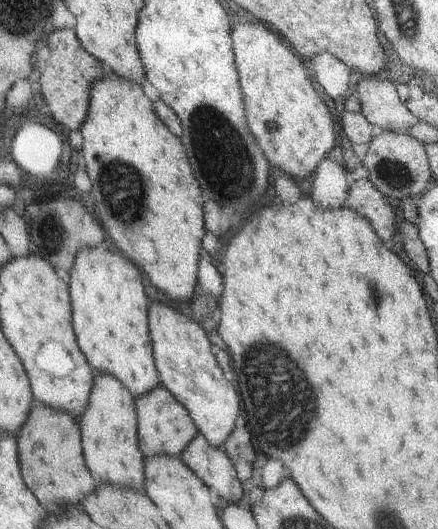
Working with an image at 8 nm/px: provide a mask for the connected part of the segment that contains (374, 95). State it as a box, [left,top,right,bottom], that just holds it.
[355,76,419,133]

